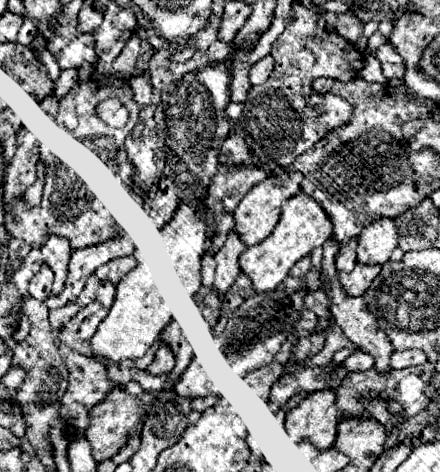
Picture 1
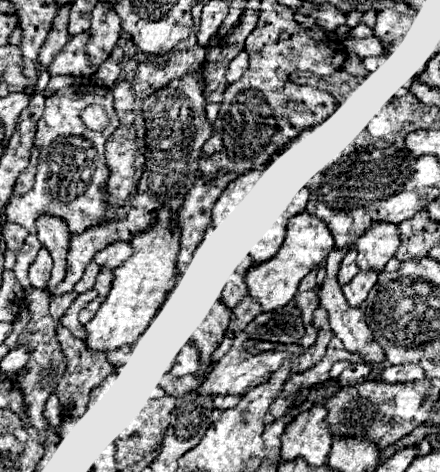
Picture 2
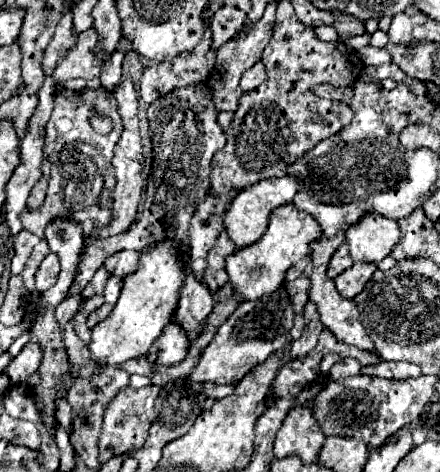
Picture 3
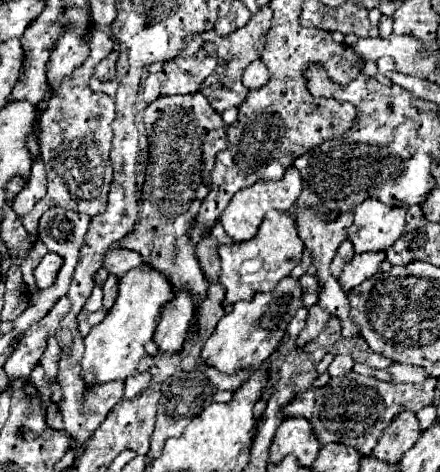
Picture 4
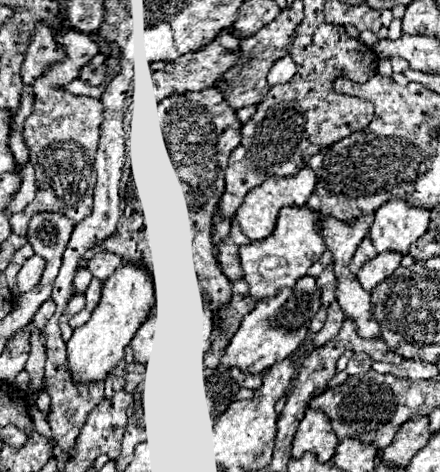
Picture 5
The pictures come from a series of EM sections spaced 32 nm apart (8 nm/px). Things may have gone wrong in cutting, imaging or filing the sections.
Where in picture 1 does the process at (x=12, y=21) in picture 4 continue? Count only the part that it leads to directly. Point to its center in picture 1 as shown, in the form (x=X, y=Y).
(x=6, y=30)

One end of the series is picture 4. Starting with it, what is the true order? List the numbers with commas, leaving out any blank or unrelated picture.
4, 5, 3, 2, 1

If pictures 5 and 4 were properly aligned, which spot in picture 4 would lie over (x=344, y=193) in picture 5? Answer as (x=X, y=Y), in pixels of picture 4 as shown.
(x=325, y=196)

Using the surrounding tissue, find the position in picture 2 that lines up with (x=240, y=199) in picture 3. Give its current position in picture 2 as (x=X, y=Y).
(x=227, y=190)

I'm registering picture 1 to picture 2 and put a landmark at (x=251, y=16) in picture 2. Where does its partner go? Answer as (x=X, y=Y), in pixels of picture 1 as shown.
(x=277, y=20)

